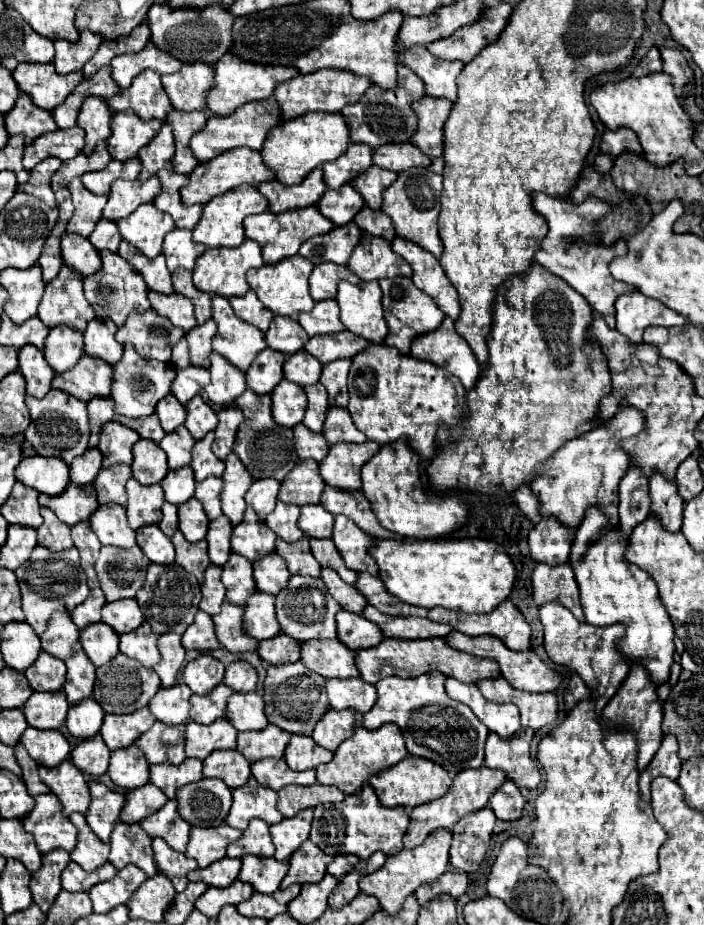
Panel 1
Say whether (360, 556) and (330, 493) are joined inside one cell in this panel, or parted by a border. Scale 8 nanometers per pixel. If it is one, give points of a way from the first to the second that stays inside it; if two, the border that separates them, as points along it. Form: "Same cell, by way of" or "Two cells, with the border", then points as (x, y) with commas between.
Two cells, with the border (335, 517), (344, 515), (350, 518), (362, 532), (375, 539)

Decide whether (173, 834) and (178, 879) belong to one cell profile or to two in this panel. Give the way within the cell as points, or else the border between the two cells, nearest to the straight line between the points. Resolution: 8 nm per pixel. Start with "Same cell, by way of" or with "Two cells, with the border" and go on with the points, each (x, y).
Two cells, with the border (153, 839), (163, 838), (168, 843), (168, 846), (171, 846), (174, 850), (177, 850), (178, 852), (184, 853)

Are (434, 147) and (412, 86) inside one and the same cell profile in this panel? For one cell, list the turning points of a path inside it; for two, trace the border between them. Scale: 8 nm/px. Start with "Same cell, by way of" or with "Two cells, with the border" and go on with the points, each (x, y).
Two cells, with the border (411, 141), (418, 127), (417, 114), (413, 109), (413, 103), (425, 98), (427, 95)

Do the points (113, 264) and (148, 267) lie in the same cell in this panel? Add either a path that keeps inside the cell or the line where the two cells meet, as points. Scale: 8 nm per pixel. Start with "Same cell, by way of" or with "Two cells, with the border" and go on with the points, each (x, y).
Two cells, with the border (117, 253), (128, 264), (131, 264), (137, 270), (137, 273), (141, 274), (149, 290)

